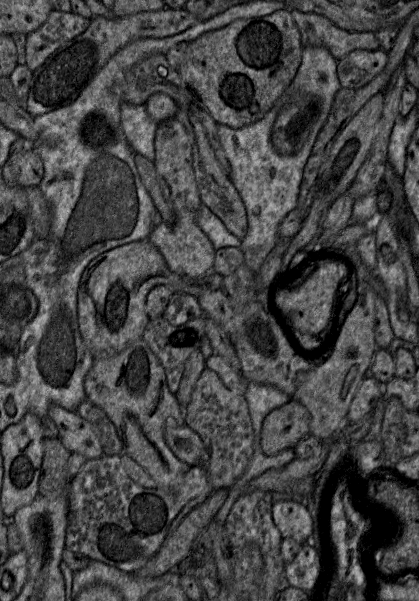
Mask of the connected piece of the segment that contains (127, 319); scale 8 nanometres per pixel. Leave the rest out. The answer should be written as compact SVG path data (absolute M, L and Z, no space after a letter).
M148 239L117 246L95 257L81 276L77 292L77 316L81 337L93 352L94 361L97 357L117 354L141 338L150 319L145 309L146 296L154 286L163 284L169 286L174 292L184 292L197 297L206 291L220 289L222 282L223 276L213 270L196 278L171 271L161 252Z

